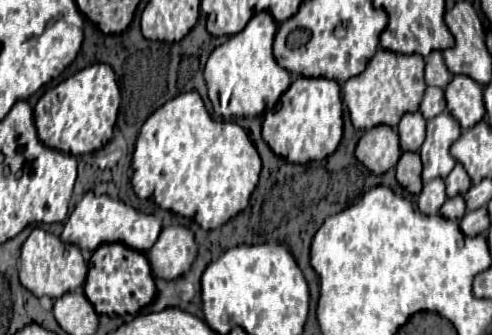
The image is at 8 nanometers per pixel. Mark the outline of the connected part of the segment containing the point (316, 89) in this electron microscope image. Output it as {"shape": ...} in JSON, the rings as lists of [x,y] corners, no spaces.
{"shape":[[[297,78],[281,96],[275,110],[263,118],[263,138],[271,150],[295,164],[323,160],[331,156],[343,136],[341,88],[329,78]]]}

